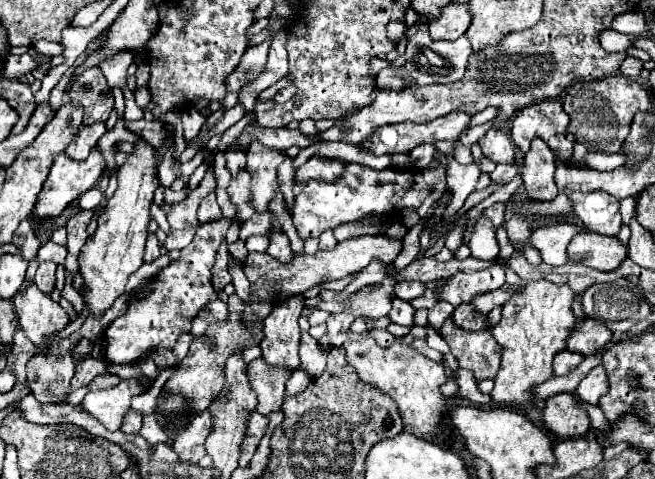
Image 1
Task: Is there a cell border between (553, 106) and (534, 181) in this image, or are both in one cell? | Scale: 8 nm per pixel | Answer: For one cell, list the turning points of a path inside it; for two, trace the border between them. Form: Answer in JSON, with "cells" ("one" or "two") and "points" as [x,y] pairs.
{"cells":"two","points":[[522,155],[528,152],[528,147],[534,137],[542,138],[556,155]]}

